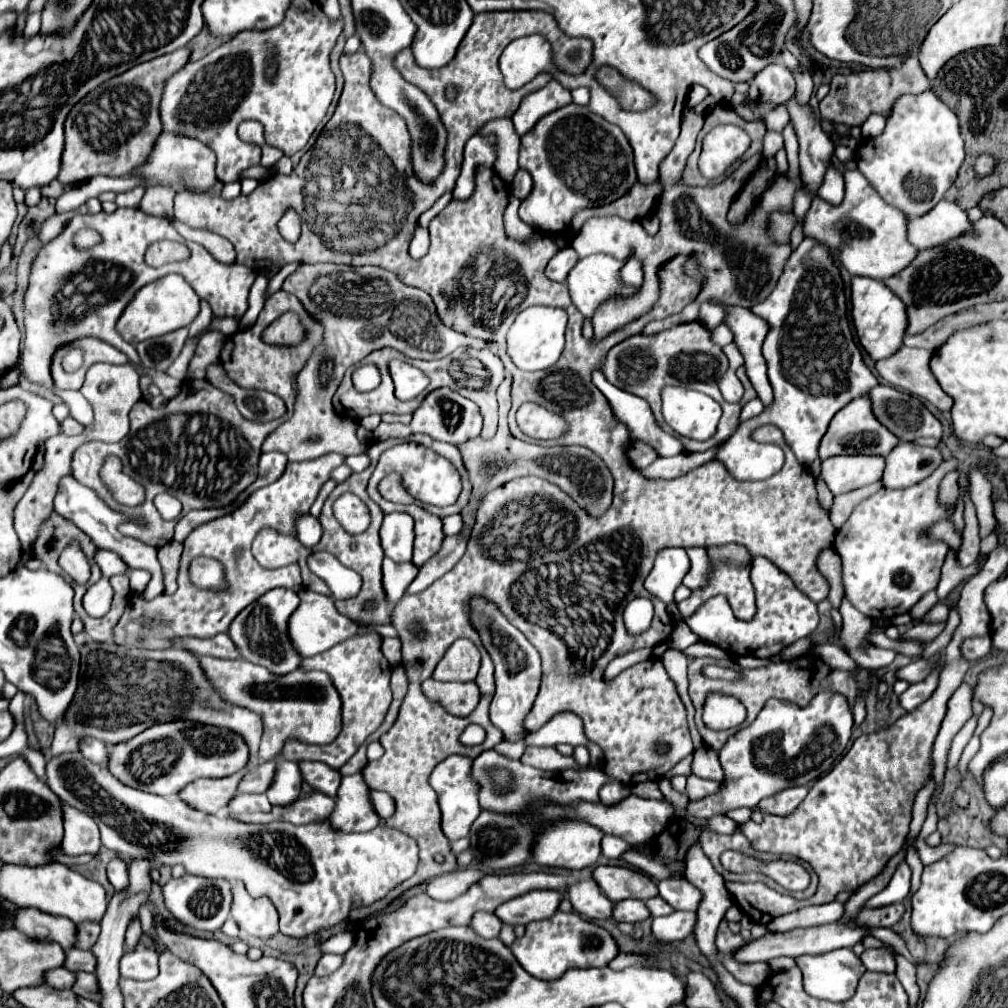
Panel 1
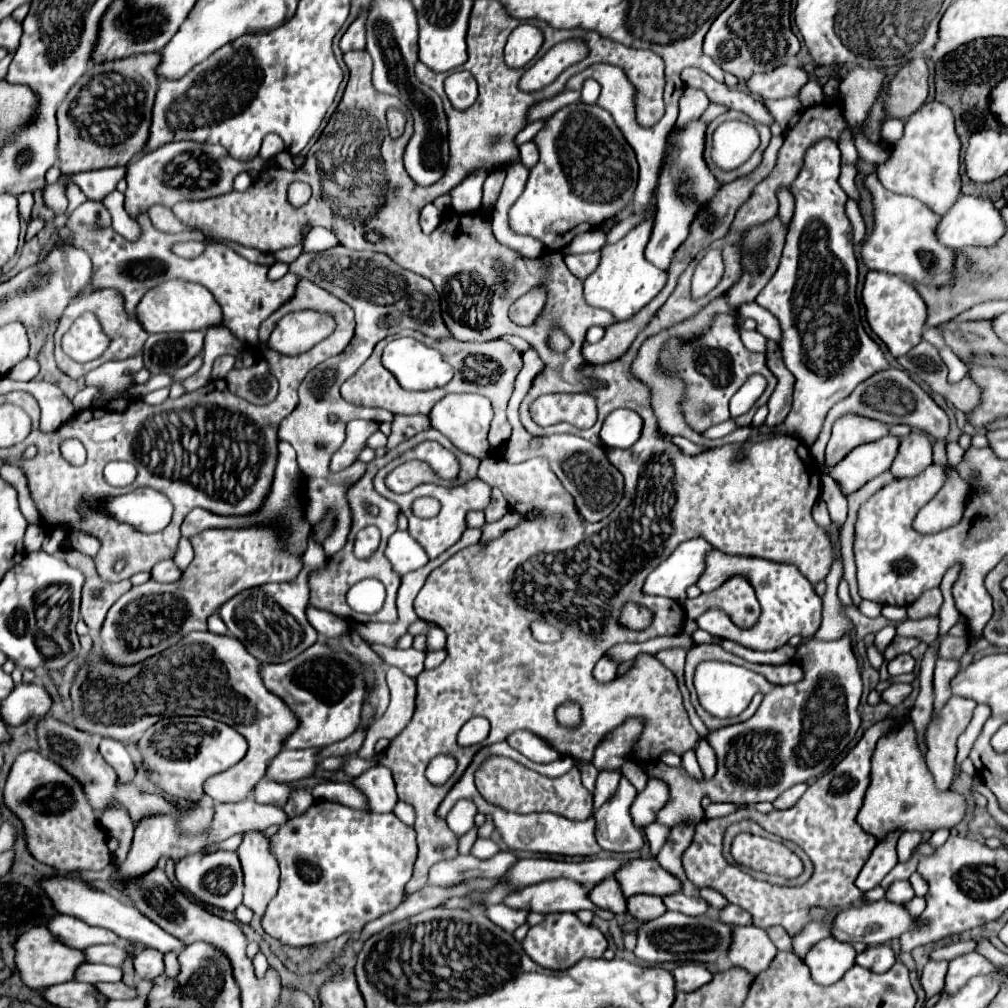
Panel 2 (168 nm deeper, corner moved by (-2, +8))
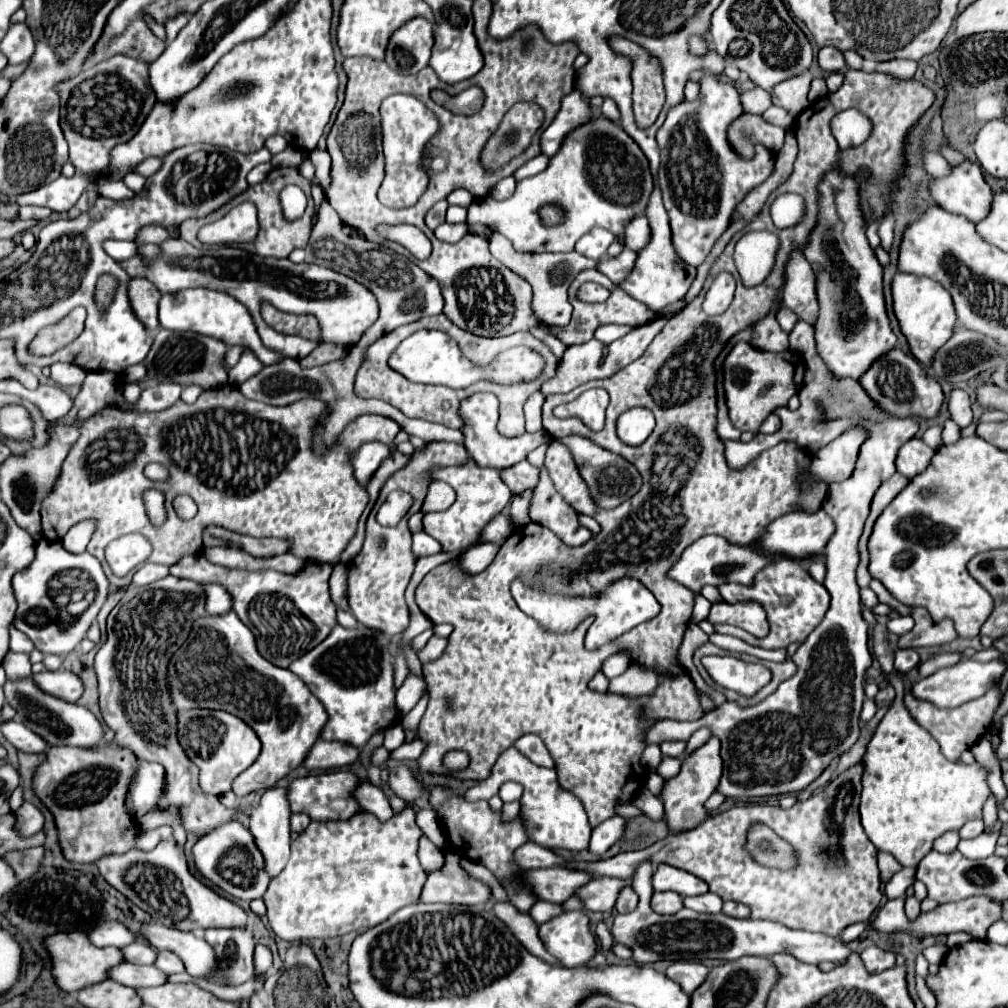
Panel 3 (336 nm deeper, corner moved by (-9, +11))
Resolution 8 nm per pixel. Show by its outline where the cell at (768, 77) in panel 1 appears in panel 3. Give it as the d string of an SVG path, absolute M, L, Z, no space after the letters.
M806 71L778 83L772 91L772 103L778 107L784 107L788 113L798 117L798 113L802 113L802 109L806 109L808 105L806 95L810 89L810 81L812 81L812 75L810 71Z

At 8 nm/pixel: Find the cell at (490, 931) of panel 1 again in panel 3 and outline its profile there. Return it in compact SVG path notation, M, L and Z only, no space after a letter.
M536 901L536 903L530 907L530 911L528 911L528 915L530 915L538 925L542 925L544 921L548 921L550 917L556 917L558 913L562 913L560 905L554 905L554 903L548 903L548 901Z

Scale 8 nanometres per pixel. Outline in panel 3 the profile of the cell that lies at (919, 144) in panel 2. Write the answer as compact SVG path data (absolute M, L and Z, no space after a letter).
M968 159L952 165L950 175L930 179L928 191L942 209L964 215L974 223L986 217L986 209L990 209L992 191L980 167Z

